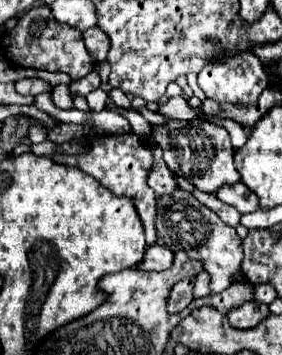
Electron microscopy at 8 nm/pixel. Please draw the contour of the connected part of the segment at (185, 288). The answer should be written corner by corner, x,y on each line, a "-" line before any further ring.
194,277
182,279
178,285
174,285
170,299
168,299
168,311
180,313
192,303
192,287
194,287

